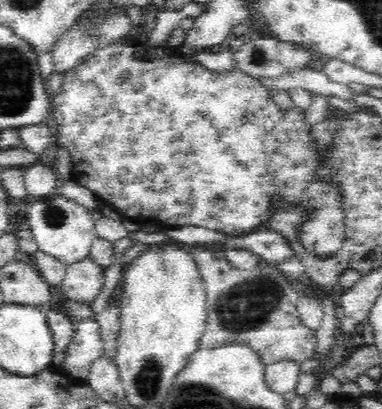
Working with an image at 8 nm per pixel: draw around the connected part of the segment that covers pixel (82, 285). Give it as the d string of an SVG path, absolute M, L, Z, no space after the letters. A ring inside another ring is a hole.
M87 257L77 264L67 266L67 272L61 292L74 300L92 305L103 292L105 269L93 257Z

